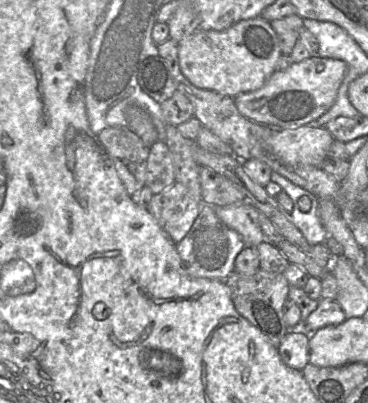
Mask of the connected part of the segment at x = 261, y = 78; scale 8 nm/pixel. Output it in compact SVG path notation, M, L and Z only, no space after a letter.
M258 16L242 20L222 30L203 30L178 43L178 59L183 75L196 87L235 98L262 88L277 70L280 41L270 22Z

